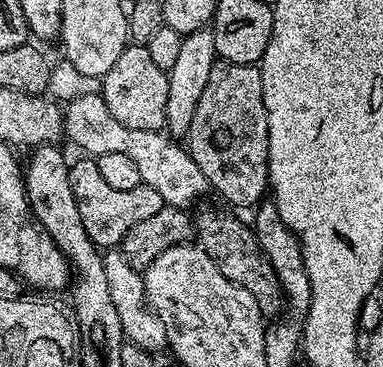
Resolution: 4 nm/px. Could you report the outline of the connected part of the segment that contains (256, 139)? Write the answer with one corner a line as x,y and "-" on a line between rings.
224,59
214,63
208,74
208,86
204,86
204,94
200,94
200,102
196,102
196,114
192,114
192,126
188,129
189,140
190,157
196,162
196,166
200,166
207,185
211,189
215,188
219,192
217,193
219,197
224,196
222,198
229,205
238,210
250,207
253,209
267,195
268,142
261,67
253,64
233,64

